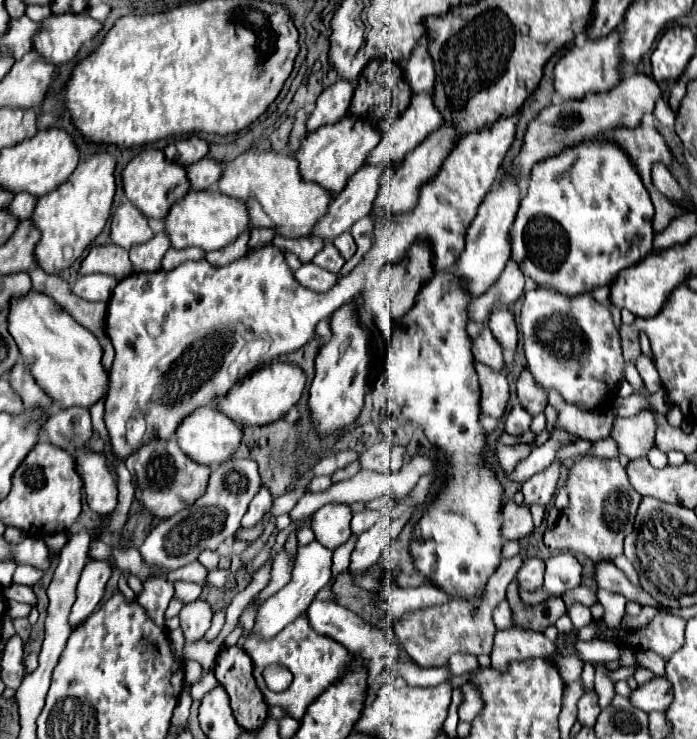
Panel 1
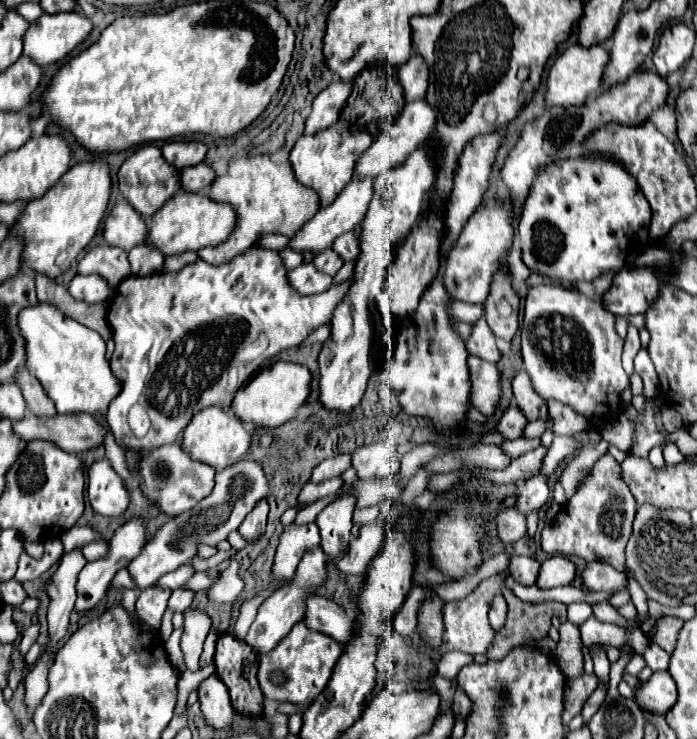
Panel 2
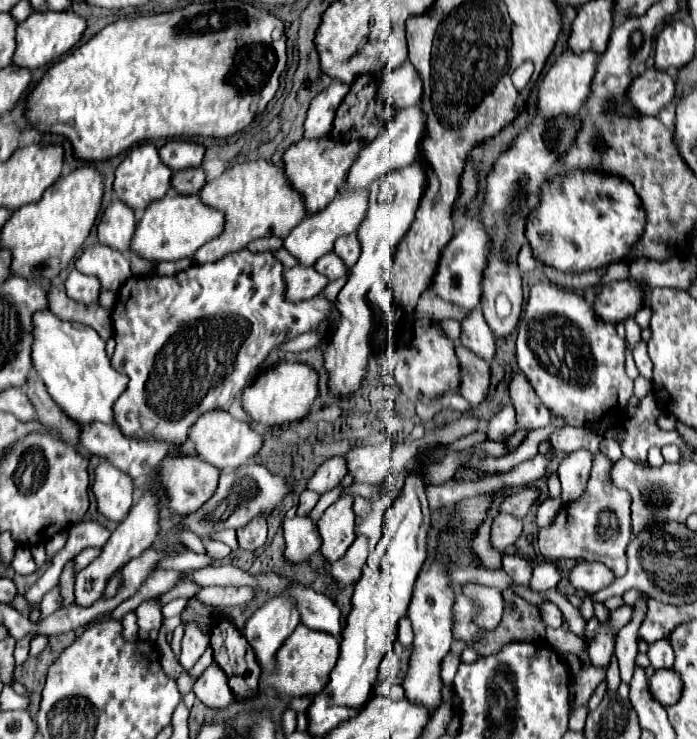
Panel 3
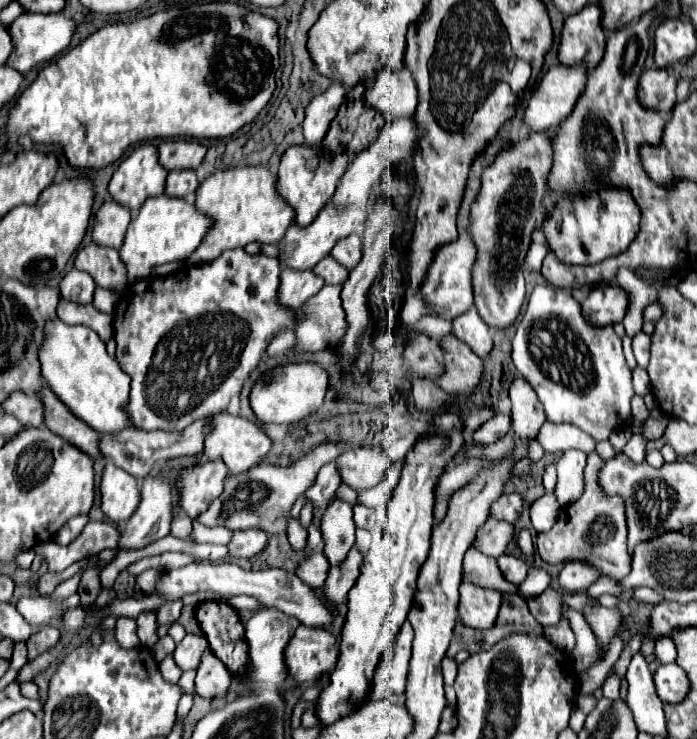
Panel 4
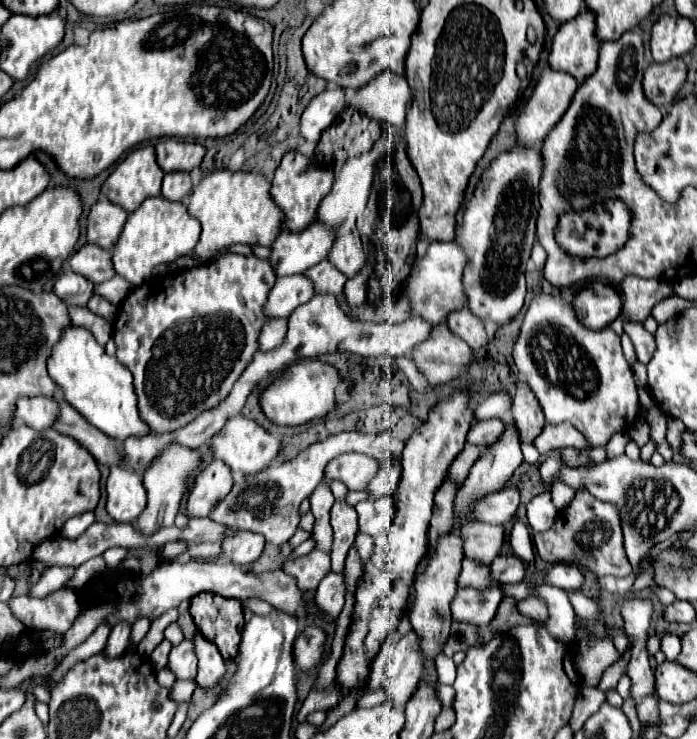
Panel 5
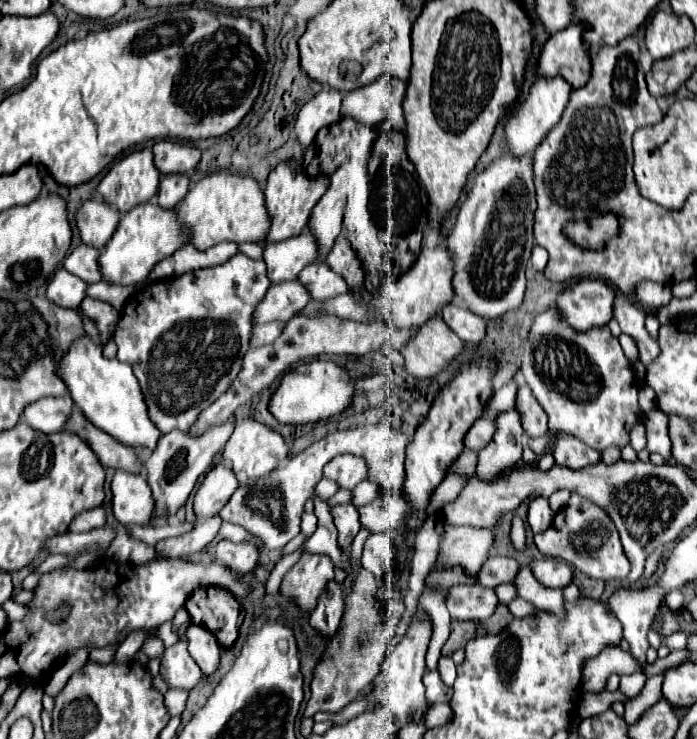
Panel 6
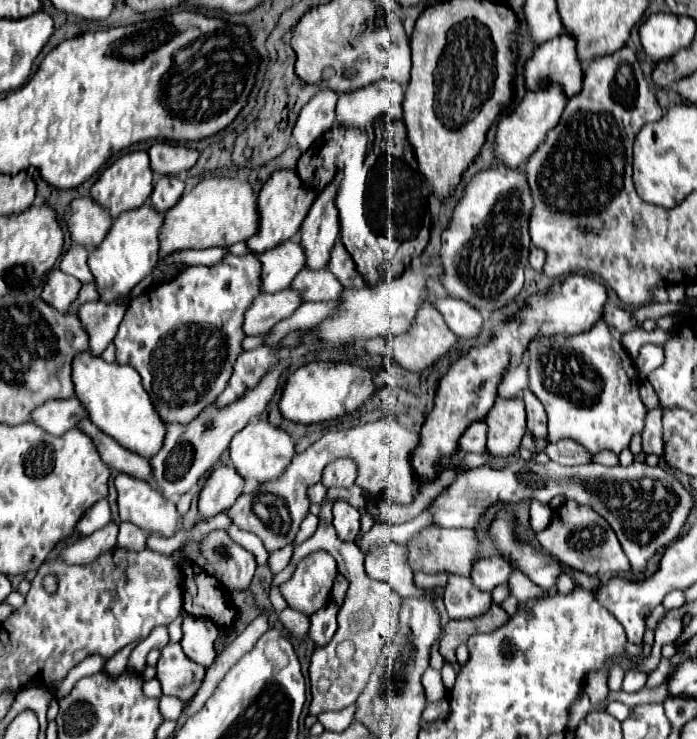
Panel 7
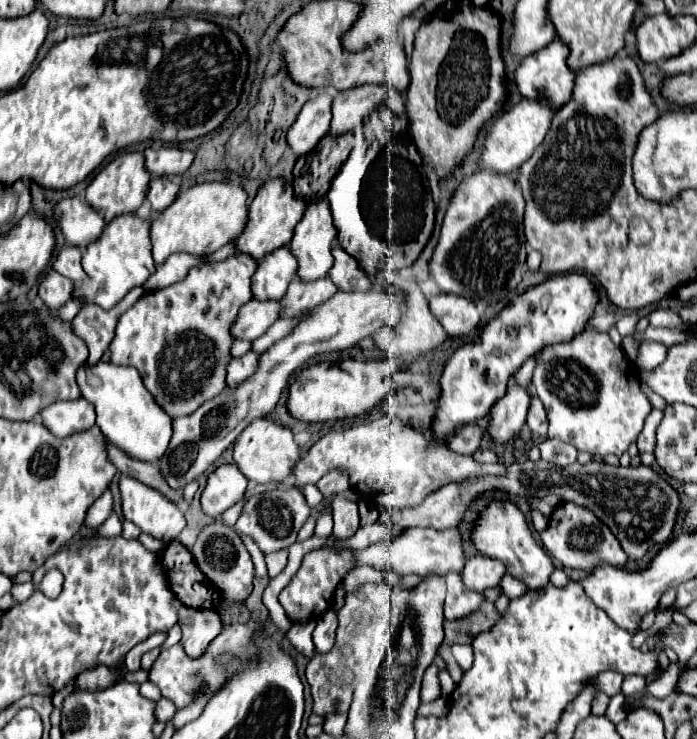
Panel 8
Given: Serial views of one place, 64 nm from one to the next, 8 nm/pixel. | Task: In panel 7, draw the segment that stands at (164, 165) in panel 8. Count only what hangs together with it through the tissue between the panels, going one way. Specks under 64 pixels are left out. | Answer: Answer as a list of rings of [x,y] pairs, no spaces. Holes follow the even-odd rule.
[[[158,142],[148,150],[148,156],[150,156],[150,168],[154,174],[180,174],[190,170],[196,164],[200,154],[184,146],[170,146],[170,144]]]

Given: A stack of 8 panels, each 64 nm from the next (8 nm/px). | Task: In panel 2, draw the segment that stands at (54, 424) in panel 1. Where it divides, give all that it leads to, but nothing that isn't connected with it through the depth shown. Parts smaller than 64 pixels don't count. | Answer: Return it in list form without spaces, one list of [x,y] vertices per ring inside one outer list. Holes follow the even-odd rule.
[[[32,412],[24,420],[12,422],[12,432],[22,440],[50,440],[68,452],[88,452],[104,446],[106,430],[88,414],[58,414],[54,418],[38,418]]]

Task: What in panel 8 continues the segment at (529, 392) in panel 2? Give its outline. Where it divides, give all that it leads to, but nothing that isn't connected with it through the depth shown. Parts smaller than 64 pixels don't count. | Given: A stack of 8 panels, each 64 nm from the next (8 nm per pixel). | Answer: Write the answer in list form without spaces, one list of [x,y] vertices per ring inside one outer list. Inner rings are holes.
[[[532,398],[530,410],[528,410],[528,420],[526,420],[528,428],[532,430],[534,436],[538,438],[546,438],[546,430],[548,430],[548,420],[546,420],[546,412],[544,406],[540,404],[538,398]]]

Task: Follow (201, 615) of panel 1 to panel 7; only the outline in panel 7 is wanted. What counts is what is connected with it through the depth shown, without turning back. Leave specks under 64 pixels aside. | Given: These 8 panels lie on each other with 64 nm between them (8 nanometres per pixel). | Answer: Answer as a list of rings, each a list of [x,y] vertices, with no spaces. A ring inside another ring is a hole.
[[[170,644],[162,650],[156,664],[156,678],[166,696],[176,696],[188,702],[204,680],[206,668],[188,660],[180,644]]]

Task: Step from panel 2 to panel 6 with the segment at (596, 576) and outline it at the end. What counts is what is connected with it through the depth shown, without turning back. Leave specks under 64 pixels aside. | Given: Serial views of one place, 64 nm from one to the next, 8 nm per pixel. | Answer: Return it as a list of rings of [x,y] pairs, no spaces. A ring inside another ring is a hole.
[[[530,560],[530,570],[534,578],[548,588],[562,588],[564,584],[572,582],[572,568],[564,564],[564,560]]]

